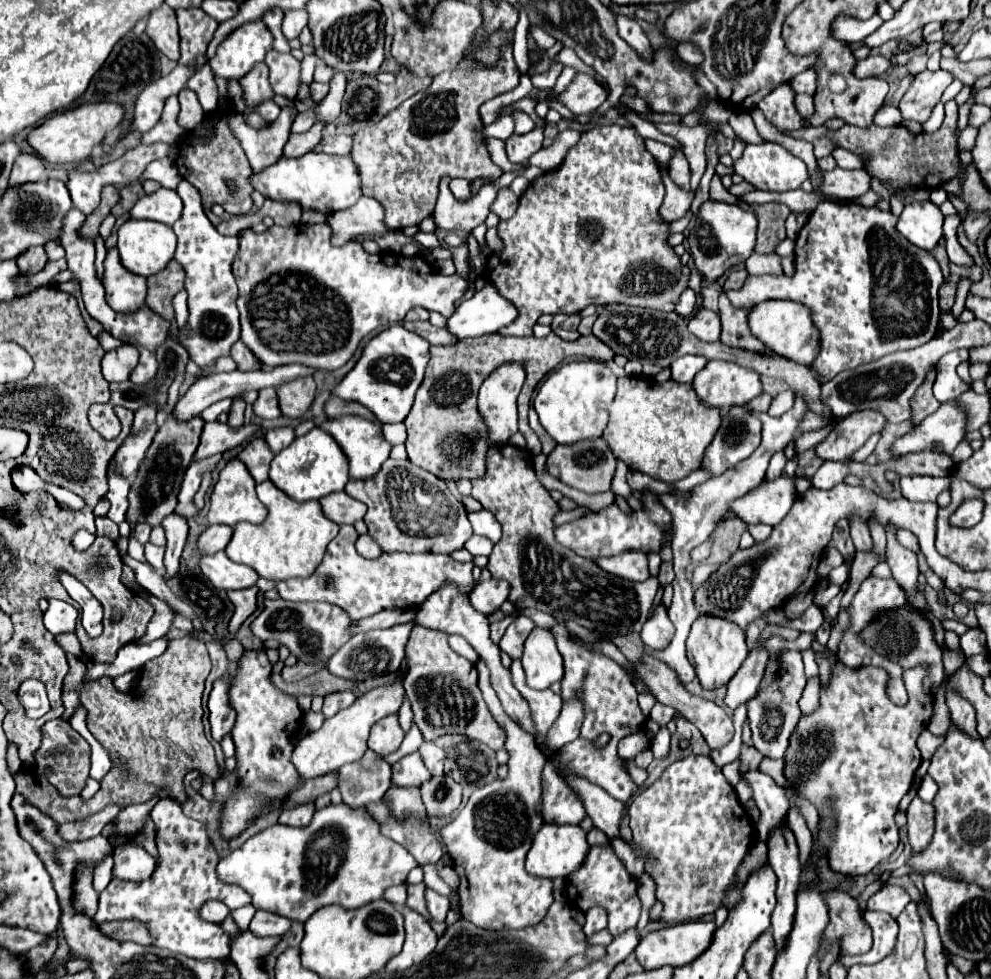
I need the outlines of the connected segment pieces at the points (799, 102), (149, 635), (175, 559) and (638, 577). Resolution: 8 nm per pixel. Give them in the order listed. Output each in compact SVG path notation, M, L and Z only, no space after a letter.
M796 94L794 106L796 106L798 114L804 116L804 118L814 112L814 104L812 104L812 96L810 96L810 94Z
M140 586L140 590L138 590L138 594L154 606L154 616L152 616L152 620L148 622L148 630L146 630L146 634L144 634L142 638L134 640L134 644L148 644L148 642L156 640L158 636L162 638L162 636L172 628L174 612L172 612L172 608L168 608L164 602L160 602L160 600L154 598L152 594L148 594L142 586Z
M170 514L162 526L166 528L166 556L164 556L164 566L166 566L166 578L172 578L178 572L180 566L180 556L182 550L186 546L186 538L188 538L188 524L186 520L182 520L176 514Z
M624 552L620 556L600 558L598 566L608 570L610 574L618 574L620 578L628 578L628 580L636 580L636 582L642 582L650 576L648 558L640 552Z

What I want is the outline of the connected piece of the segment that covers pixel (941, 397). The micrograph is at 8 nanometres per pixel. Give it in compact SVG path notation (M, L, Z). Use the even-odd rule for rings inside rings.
M954 350L954 352L940 358L938 376L934 382L934 398L938 402L952 400L970 388L966 382L962 382L956 376L956 366L964 360L968 360L968 350Z

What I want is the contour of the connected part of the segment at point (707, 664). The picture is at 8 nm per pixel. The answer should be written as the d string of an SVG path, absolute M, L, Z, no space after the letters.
M700 614L694 620L694 626L686 640L686 650L688 650L690 662L696 668L696 676L700 678L700 684L706 690L726 686L728 680L738 672L738 668L748 656L744 630L740 626L734 626L734 622L726 622L724 618L714 618L708 614Z

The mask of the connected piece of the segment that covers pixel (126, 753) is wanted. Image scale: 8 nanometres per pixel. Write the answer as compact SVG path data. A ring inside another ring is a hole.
M190 636L172 640L162 656L146 662L146 666L142 668L138 684L130 692L118 692L112 684L112 678L100 678L100 680L84 684L86 664L80 658L74 658L72 654L66 654L66 660L70 664L70 672L64 678L64 690L80 690L82 692L82 704L88 710L88 730L100 740L100 744L106 748L108 756L112 758L112 770L104 776L100 790L88 802L84 802L80 796L62 798L58 794L58 790L44 776L40 776L36 772L20 770L22 764L20 764L18 752L16 752L14 744L10 744L8 746L8 756L6 756L8 768L14 774L16 792L22 794L26 798L26 802L36 806L38 810L44 810L44 814L54 816L56 822L64 824L64 822L74 822L74 820L88 818L90 814L96 814L102 808L112 806L112 804L116 804L116 806L140 804L140 802L152 800L154 796L172 798L172 800L182 804L187 798L184 776L192 770L202 770L202 774L206 774L214 782L218 778L222 778L222 772L220 772L216 756L214 756L214 748L206 740L204 726L202 726L202 714L204 714L204 710L202 710L202 690L204 690L204 680L210 674L210 656L208 656L208 650L206 650L204 642L194 640Z

